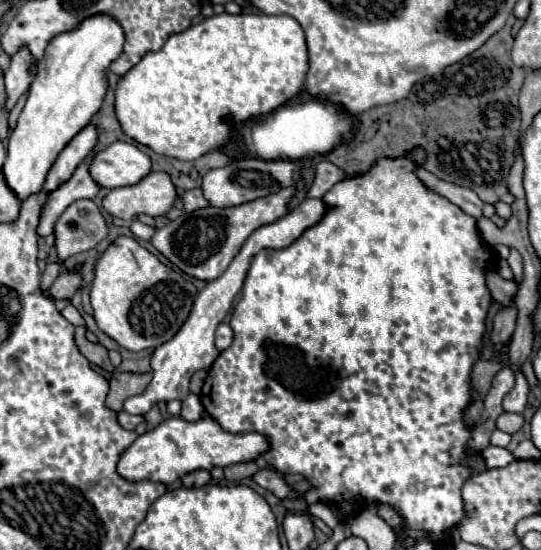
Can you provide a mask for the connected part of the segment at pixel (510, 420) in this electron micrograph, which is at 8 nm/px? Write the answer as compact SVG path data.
M503 414L497 418L497 428L507 434L515 434L523 426L523 416L521 414Z

